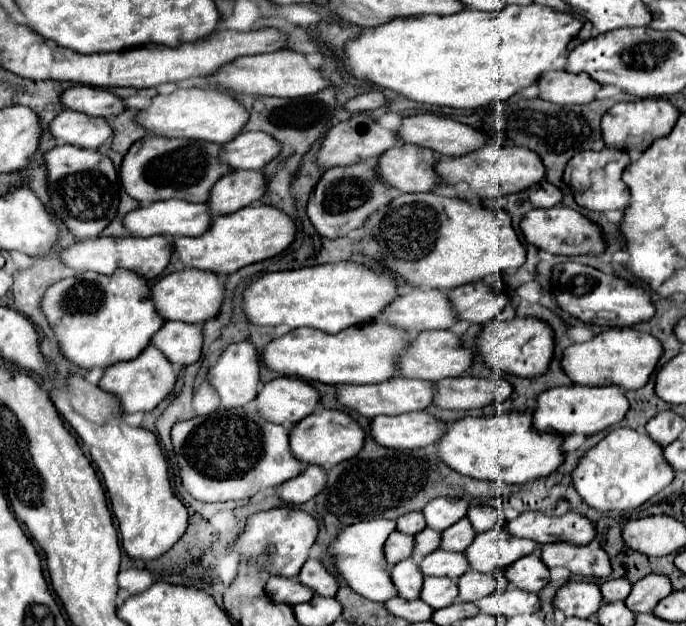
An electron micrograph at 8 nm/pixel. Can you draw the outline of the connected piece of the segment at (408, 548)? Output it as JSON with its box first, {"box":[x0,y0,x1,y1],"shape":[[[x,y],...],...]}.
{"box":[384,531,412,565],"shape":[[[400,531],[390,533],[388,541],[384,543],[384,557],[386,557],[388,565],[394,565],[398,561],[412,557],[412,537],[404,535]]]}

